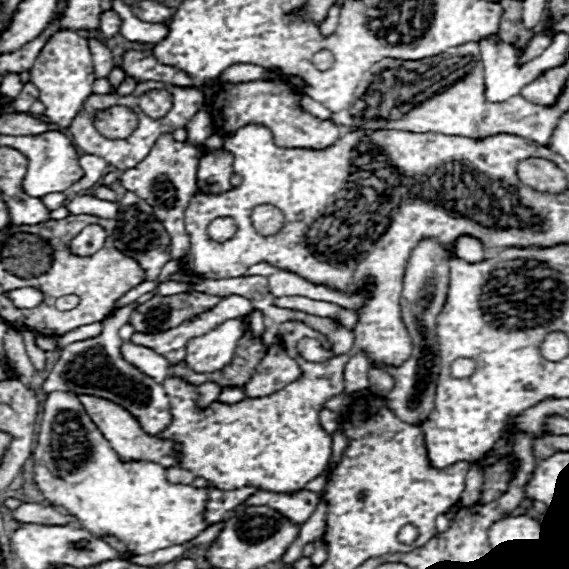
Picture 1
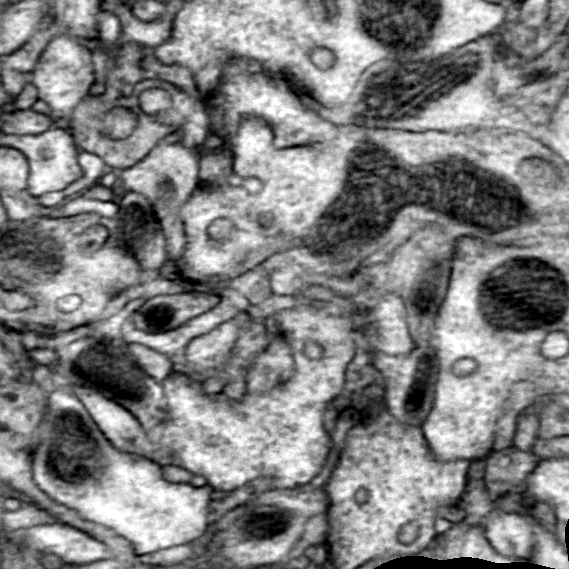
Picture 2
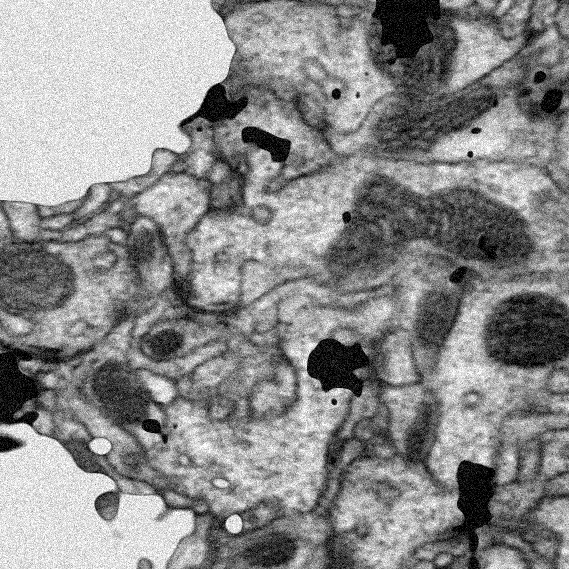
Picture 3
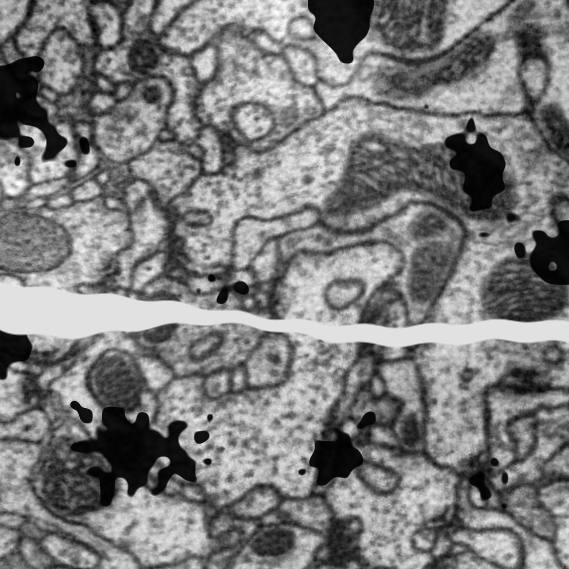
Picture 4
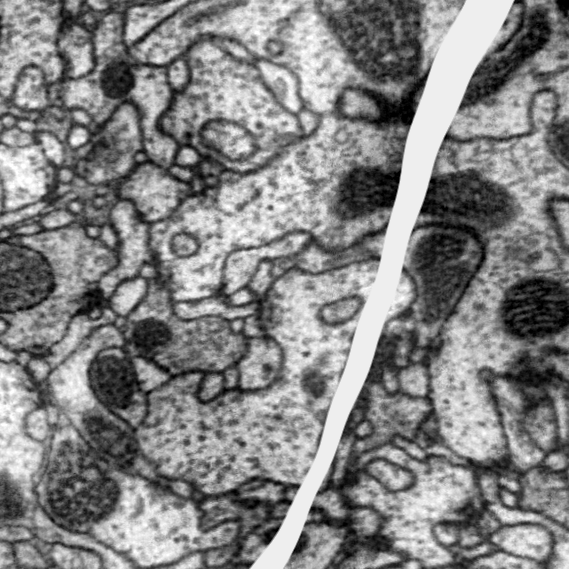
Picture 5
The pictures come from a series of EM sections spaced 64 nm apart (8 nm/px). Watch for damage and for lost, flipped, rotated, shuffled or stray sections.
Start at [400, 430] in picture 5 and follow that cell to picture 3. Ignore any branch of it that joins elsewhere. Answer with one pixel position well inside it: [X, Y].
[364, 432]

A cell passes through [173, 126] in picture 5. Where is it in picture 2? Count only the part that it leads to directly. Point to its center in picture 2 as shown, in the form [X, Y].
[241, 98]

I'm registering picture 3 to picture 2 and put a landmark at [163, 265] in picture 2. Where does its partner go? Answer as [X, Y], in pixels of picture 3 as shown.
[170, 292]

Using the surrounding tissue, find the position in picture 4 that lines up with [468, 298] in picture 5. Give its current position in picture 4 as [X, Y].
[458, 276]

